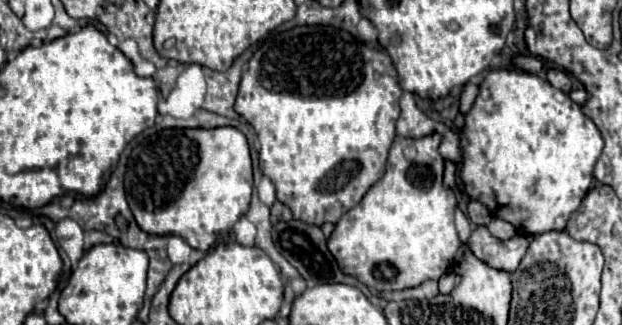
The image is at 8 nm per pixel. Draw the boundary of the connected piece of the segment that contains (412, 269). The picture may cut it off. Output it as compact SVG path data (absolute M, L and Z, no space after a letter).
M439 134L425 138L401 138L397 136L387 158L387 170L383 178L369 188L363 200L349 210L335 226L327 246L335 256L339 268L345 274L357 276L365 286L375 290L405 290L423 284L425 280L439 280L447 268L453 266L453 256L461 242L453 224L453 212L457 206L453 190L443 188L443 158L439 154Z

